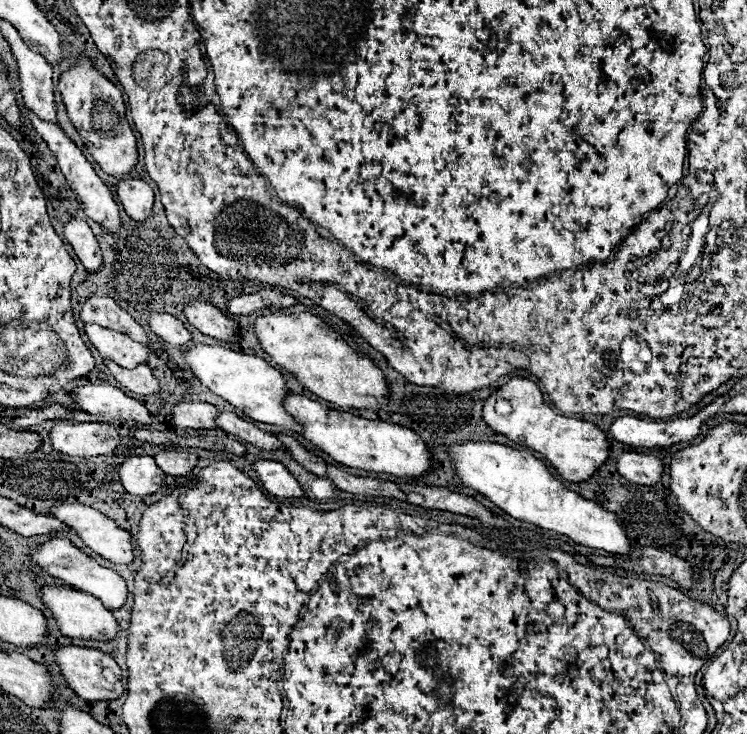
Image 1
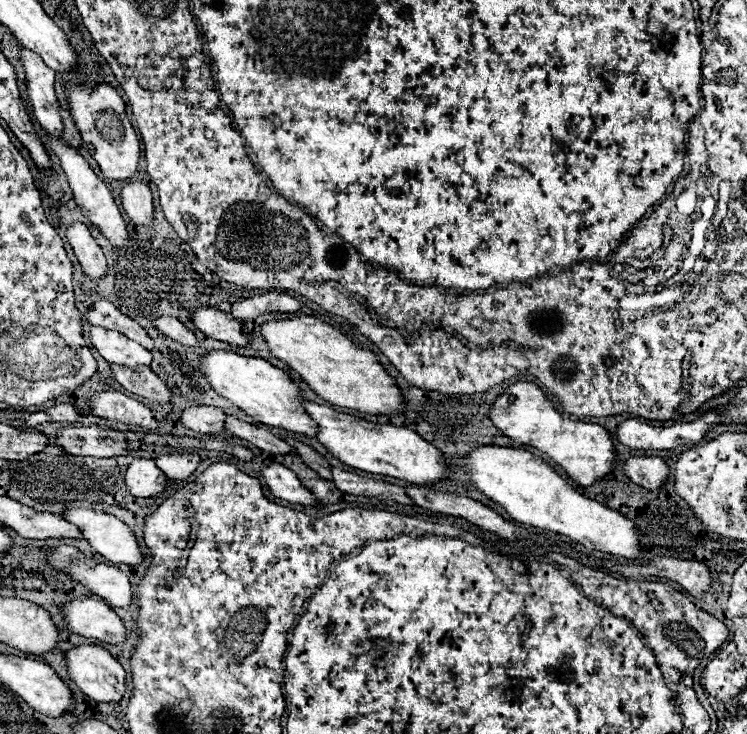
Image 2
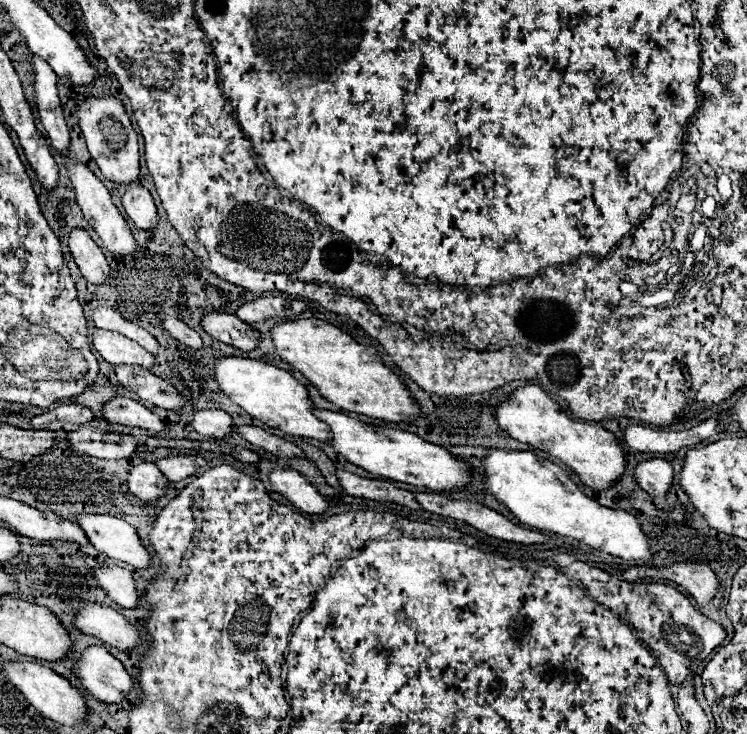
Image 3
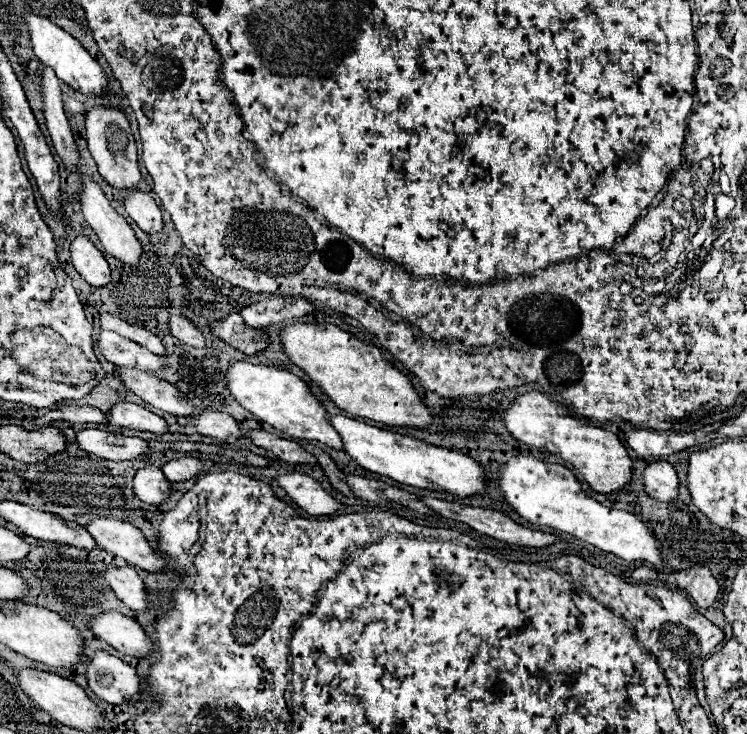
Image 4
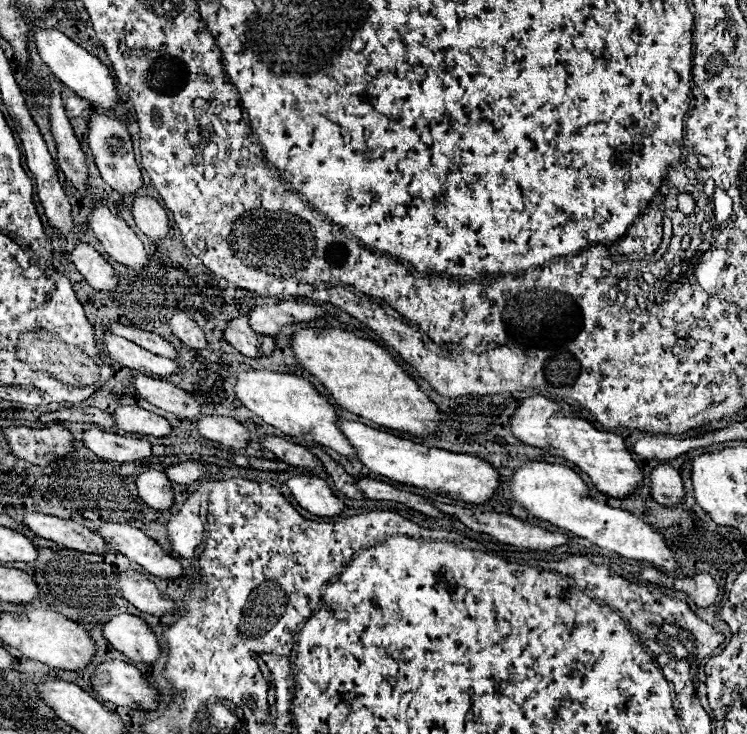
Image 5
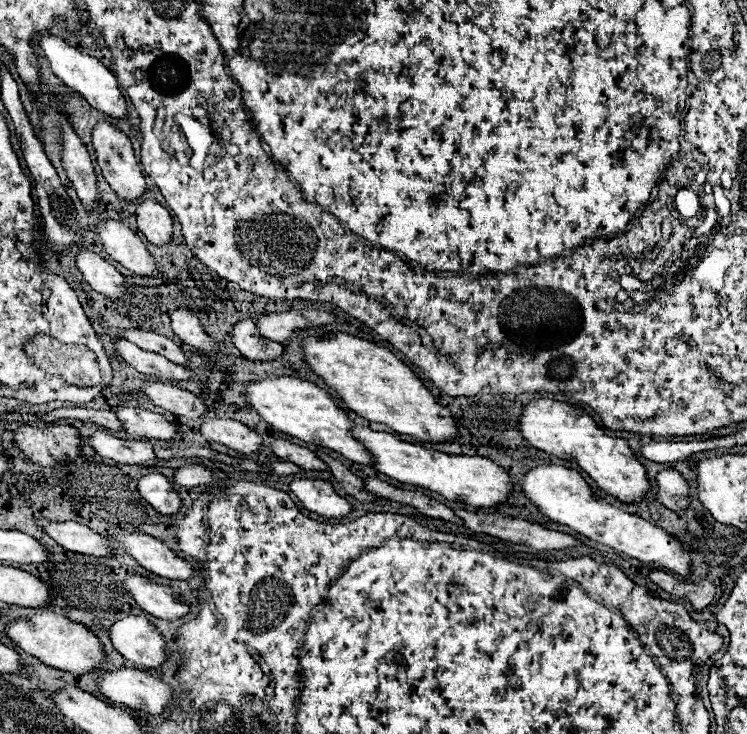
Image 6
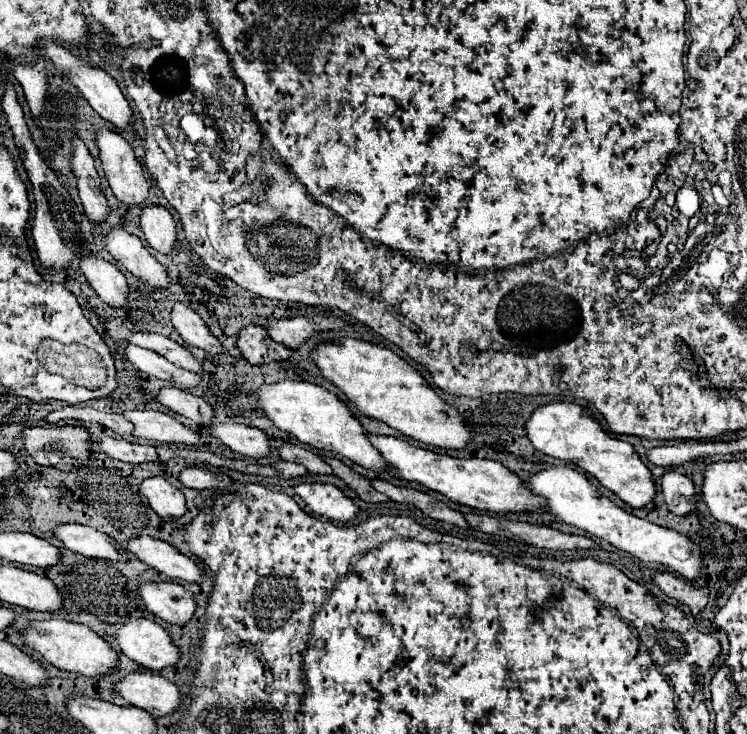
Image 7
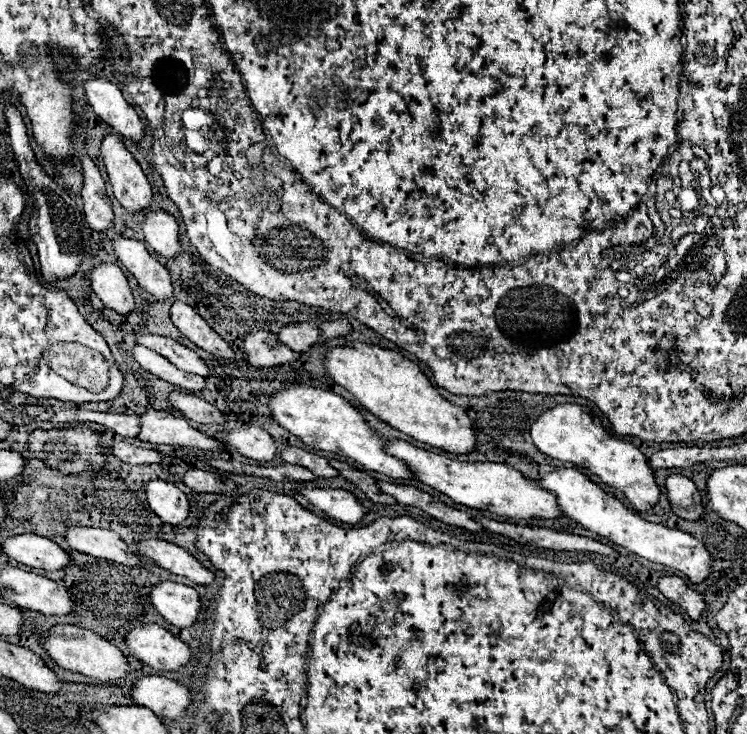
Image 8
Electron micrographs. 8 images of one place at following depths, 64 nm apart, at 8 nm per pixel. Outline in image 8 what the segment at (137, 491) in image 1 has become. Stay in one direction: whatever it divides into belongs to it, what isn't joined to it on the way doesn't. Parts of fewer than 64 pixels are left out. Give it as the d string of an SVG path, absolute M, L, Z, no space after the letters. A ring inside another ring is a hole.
M164 480L146 482L146 496L148 496L150 508L166 524L176 526L190 512L190 504L188 504L186 494L180 488L176 488L174 484L170 484L170 482L164 482Z

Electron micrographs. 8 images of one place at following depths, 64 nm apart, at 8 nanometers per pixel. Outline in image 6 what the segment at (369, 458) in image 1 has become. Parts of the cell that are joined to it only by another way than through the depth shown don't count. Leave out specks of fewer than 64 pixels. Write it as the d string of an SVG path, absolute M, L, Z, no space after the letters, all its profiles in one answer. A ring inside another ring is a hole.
M354 424L350 432L370 452L372 468L402 484L428 488L432 492L442 494L446 500L464 502L476 508L492 508L492 506L504 504L508 494L512 492L512 480L508 478L508 474L488 458L454 456L454 454L444 454L438 450L428 450L424 446L398 440L388 432L376 432L366 426L358 426L358 424Z

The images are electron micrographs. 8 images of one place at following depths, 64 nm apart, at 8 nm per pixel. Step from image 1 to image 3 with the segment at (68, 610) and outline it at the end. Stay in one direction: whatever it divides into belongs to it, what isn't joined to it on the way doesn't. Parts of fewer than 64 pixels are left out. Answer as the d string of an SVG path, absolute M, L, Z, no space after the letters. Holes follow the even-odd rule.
M86 604L78 610L74 614L74 626L82 634L96 636L118 650L130 650L140 642L136 628L122 614L102 604Z

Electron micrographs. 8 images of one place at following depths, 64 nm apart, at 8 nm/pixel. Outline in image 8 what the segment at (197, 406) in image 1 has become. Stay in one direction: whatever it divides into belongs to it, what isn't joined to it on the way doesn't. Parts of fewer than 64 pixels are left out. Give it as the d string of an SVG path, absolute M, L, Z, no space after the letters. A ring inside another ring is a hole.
M244 426L244 428L228 428L224 432L224 442L236 448L240 454L252 460L268 462L276 454L276 444L268 432L258 426Z

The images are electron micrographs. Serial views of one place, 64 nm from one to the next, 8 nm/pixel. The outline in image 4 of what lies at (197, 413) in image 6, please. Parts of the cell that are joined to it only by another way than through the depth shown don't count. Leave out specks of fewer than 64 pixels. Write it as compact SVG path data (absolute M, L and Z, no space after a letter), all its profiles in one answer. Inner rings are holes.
M120 368L120 378L128 390L140 396L144 402L174 414L174 416L190 416L194 414L194 406L184 394L166 380L156 378L150 372L142 372L138 368Z

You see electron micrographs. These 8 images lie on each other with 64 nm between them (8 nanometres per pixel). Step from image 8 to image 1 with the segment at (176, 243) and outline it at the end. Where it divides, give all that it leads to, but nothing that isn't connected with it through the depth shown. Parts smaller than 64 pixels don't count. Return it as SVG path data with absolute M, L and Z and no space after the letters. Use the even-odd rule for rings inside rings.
M124 176L116 184L116 194L118 194L118 200L122 202L124 210L128 212L128 216L134 220L142 222L152 212L154 190L148 186L148 182L140 180L140 178Z

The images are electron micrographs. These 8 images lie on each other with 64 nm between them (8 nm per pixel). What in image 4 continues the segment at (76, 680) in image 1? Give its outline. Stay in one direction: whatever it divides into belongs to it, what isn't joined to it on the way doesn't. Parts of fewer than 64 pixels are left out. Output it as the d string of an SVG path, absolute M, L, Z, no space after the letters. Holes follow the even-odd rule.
M106 650L90 656L86 680L88 688L108 704L126 704L132 698L140 698L140 678L136 670Z

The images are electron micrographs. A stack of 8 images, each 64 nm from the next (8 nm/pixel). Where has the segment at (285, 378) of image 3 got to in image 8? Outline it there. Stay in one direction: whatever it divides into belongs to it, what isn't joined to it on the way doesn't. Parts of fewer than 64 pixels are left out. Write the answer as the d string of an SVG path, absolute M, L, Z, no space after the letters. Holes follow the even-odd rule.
M290 384L290 386L270 394L268 408L272 410L274 420L284 430L298 436L304 444L308 444L316 450L342 454L346 458L360 462L366 470L374 470L374 472L386 474L390 478L410 478L410 472L402 466L402 462L398 462L396 458L390 458L390 454L386 454L382 450L384 438L366 424L362 414L348 400L344 400L342 396L338 396L330 390Z

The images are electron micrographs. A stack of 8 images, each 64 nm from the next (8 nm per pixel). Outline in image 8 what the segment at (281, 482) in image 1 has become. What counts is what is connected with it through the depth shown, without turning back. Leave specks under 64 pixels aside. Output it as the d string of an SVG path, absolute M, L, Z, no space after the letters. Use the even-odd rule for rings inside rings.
M302 488L300 494L326 516L340 522L360 522L368 512L354 494L340 488Z

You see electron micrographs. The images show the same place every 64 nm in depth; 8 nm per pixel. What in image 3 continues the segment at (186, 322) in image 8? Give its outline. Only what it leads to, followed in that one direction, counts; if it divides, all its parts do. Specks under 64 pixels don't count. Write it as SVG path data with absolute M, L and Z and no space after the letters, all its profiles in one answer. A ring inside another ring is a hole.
M166 318L166 320L162 320L162 328L172 338L176 338L178 342L182 342L182 344L186 344L190 348L202 348L202 338L198 336L198 332L188 328L182 320L178 320L178 318Z

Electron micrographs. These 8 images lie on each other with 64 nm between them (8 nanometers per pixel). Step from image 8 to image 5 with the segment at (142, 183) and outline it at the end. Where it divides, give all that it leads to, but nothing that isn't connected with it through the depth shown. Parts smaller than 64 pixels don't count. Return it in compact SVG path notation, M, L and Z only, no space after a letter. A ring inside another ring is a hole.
M92 114L88 128L90 128L88 146L90 146L90 152L94 154L96 166L98 166L100 174L102 174L104 182L110 184L114 190L118 190L120 194L136 192L142 186L142 174L140 174L140 168L138 168L136 158L134 158L132 138L128 134L126 124L120 118L116 118L116 116Z

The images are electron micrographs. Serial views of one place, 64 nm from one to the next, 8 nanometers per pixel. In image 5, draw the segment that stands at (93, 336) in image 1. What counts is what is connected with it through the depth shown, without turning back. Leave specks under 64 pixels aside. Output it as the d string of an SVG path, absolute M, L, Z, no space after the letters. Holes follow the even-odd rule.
M104 332L102 348L108 352L108 356L114 362L120 362L122 366L134 368L134 370L148 374L148 376L168 376L168 374L178 372L178 366L174 364L174 360L164 358L164 356L156 356L156 354L136 346L134 342L120 338L112 332Z

